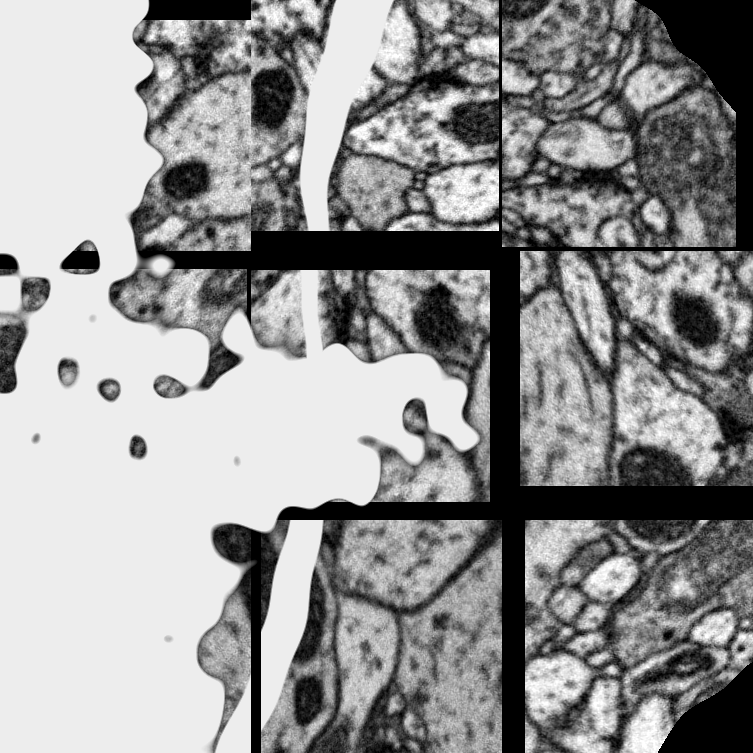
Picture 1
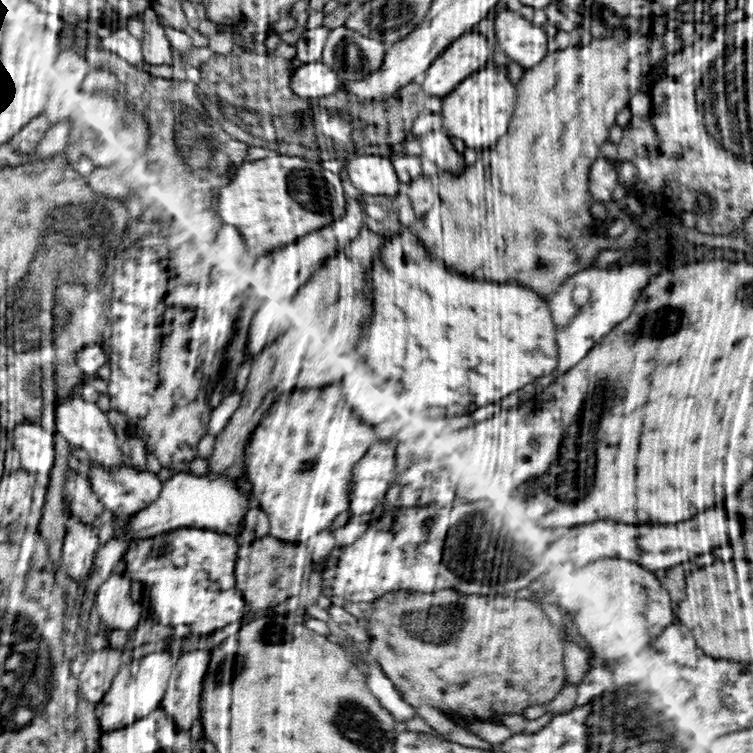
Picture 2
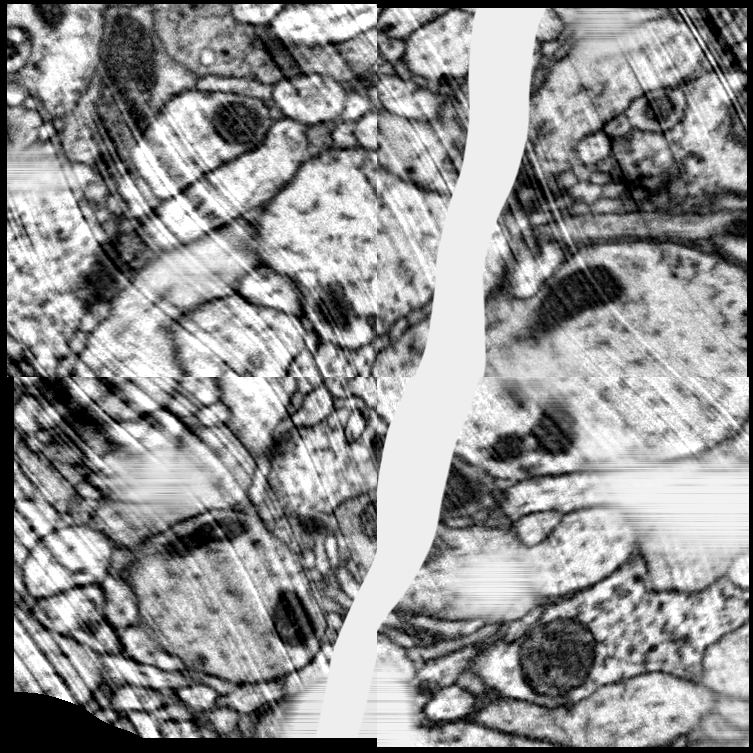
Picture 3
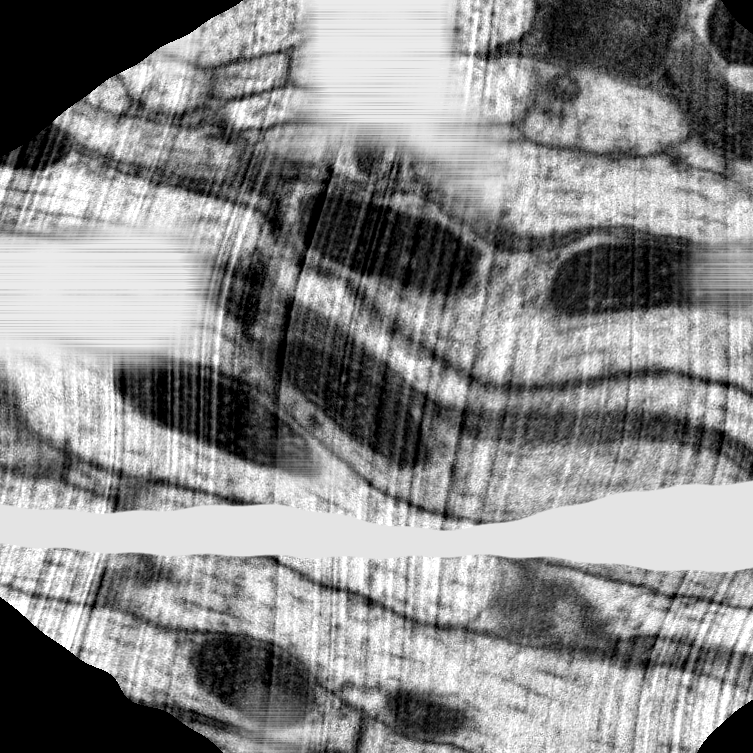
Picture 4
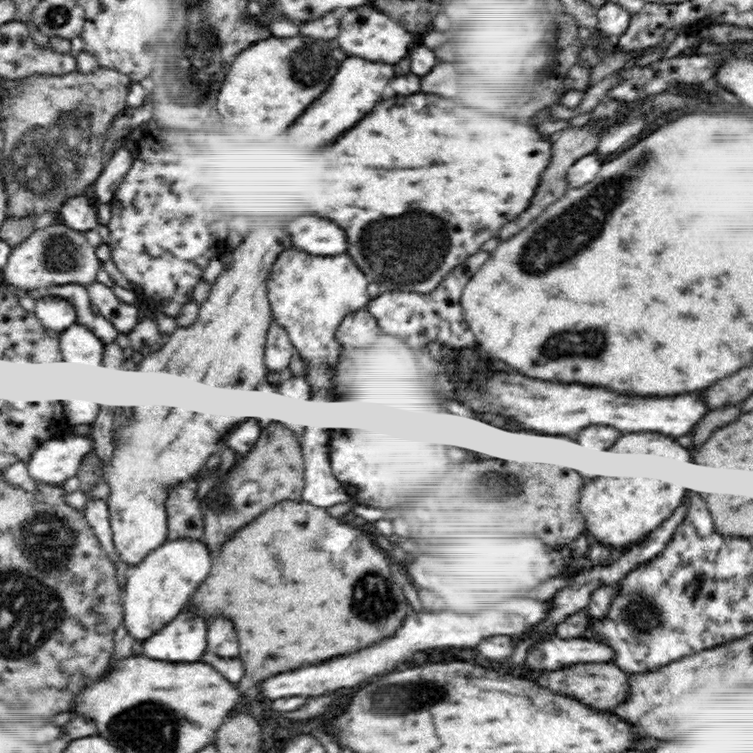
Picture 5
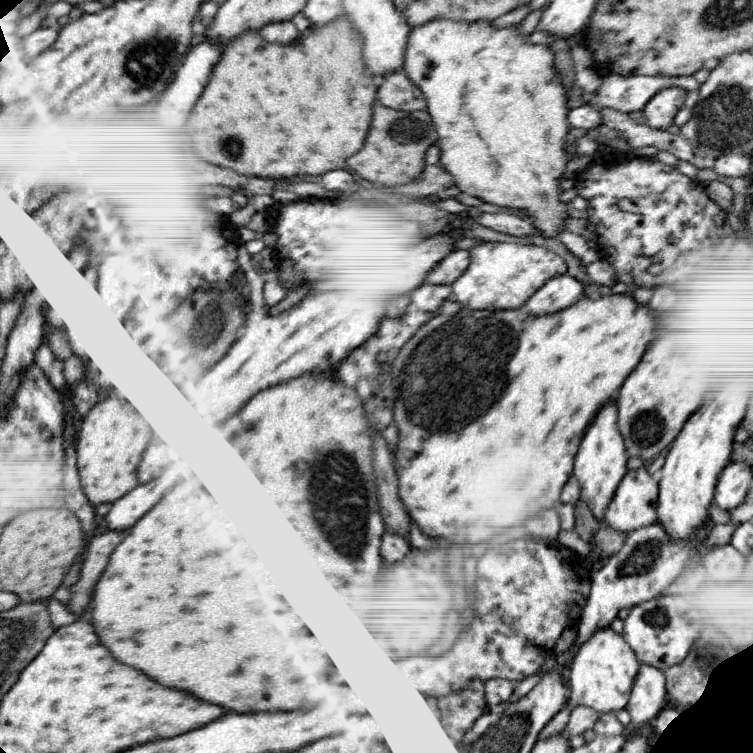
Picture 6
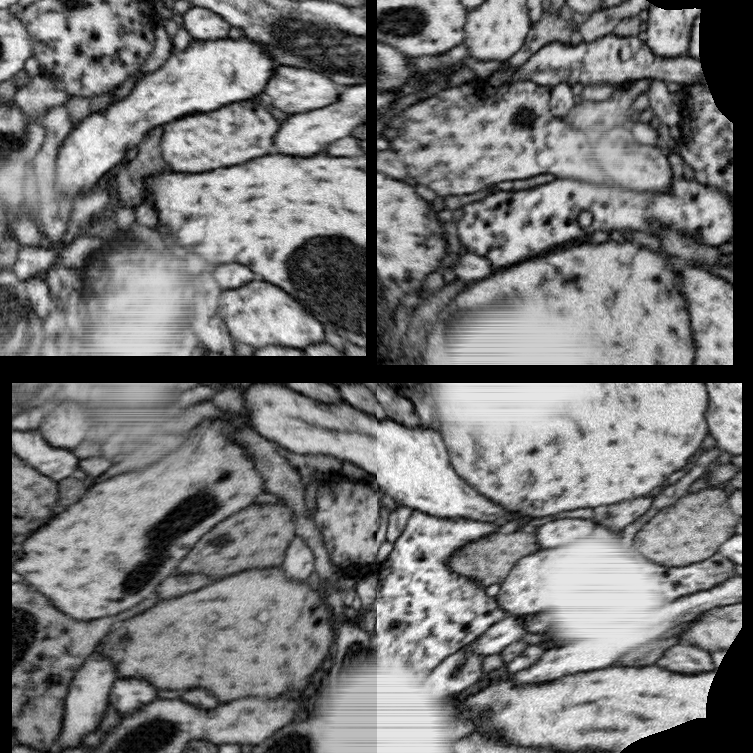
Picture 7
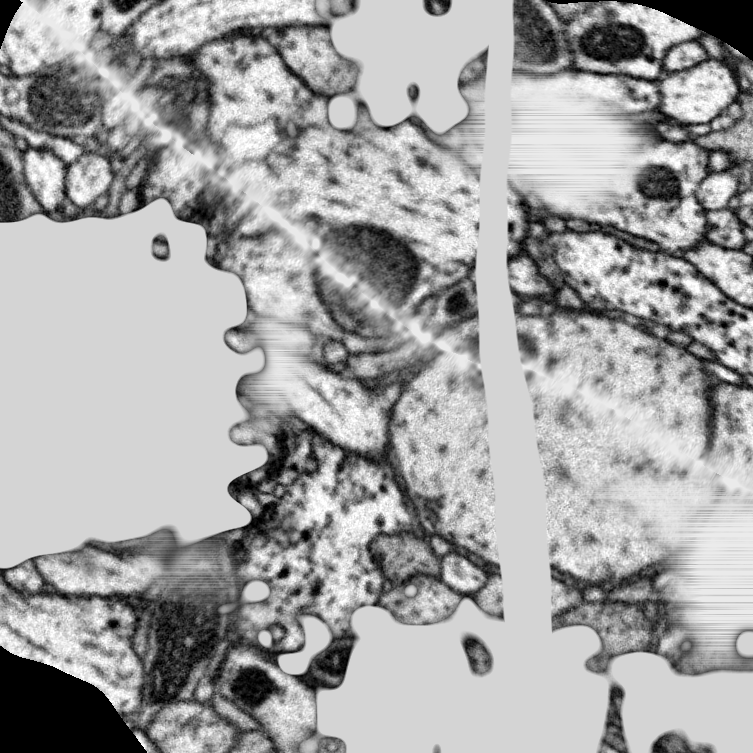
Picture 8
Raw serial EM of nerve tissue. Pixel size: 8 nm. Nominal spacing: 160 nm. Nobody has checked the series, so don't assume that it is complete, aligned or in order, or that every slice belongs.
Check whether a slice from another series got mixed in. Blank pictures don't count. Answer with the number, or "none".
4

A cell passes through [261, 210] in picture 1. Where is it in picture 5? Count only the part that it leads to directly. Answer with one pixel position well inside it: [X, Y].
[518, 496]

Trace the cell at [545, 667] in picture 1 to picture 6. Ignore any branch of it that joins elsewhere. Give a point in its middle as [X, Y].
[602, 670]

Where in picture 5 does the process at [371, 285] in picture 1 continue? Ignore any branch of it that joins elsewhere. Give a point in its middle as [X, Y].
[311, 297]

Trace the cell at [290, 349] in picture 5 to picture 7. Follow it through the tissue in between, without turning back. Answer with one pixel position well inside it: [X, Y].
[211, 329]

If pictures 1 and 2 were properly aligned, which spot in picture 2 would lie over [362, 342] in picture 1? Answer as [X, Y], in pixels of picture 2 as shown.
[395, 484]

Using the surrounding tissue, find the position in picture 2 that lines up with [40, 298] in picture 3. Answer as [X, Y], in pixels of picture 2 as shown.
[173, 388]

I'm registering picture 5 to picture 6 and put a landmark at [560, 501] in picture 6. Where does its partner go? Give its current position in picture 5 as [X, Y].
[416, 87]

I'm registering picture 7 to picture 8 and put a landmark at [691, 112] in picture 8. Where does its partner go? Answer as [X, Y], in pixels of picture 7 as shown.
[507, 33]

